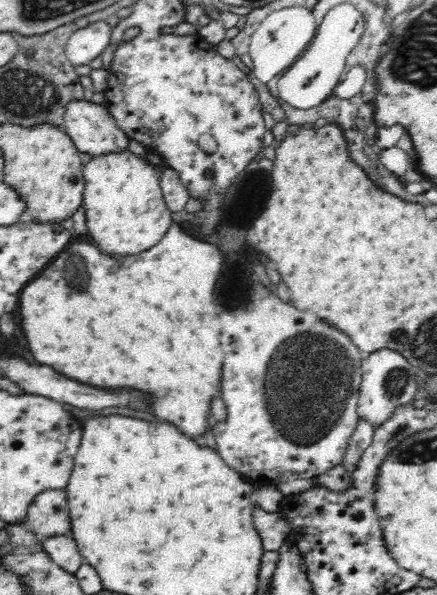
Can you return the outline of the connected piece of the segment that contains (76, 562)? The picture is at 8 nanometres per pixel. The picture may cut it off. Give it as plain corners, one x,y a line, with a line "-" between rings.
71,533
51,536
41,539
41,542
43,551
51,557
51,560
69,573
75,575
79,566
85,562

